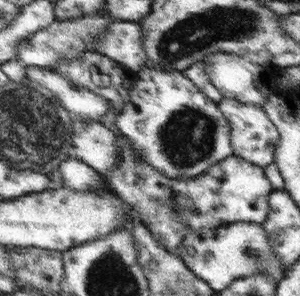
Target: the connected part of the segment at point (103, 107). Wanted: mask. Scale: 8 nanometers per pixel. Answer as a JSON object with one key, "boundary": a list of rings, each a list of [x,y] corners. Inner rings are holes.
{"boundary":[[[30,66],[27,68],[27,76],[50,90],[70,115],[101,122],[103,116],[111,109],[110,100],[81,84],[76,84],[52,67]]]}

